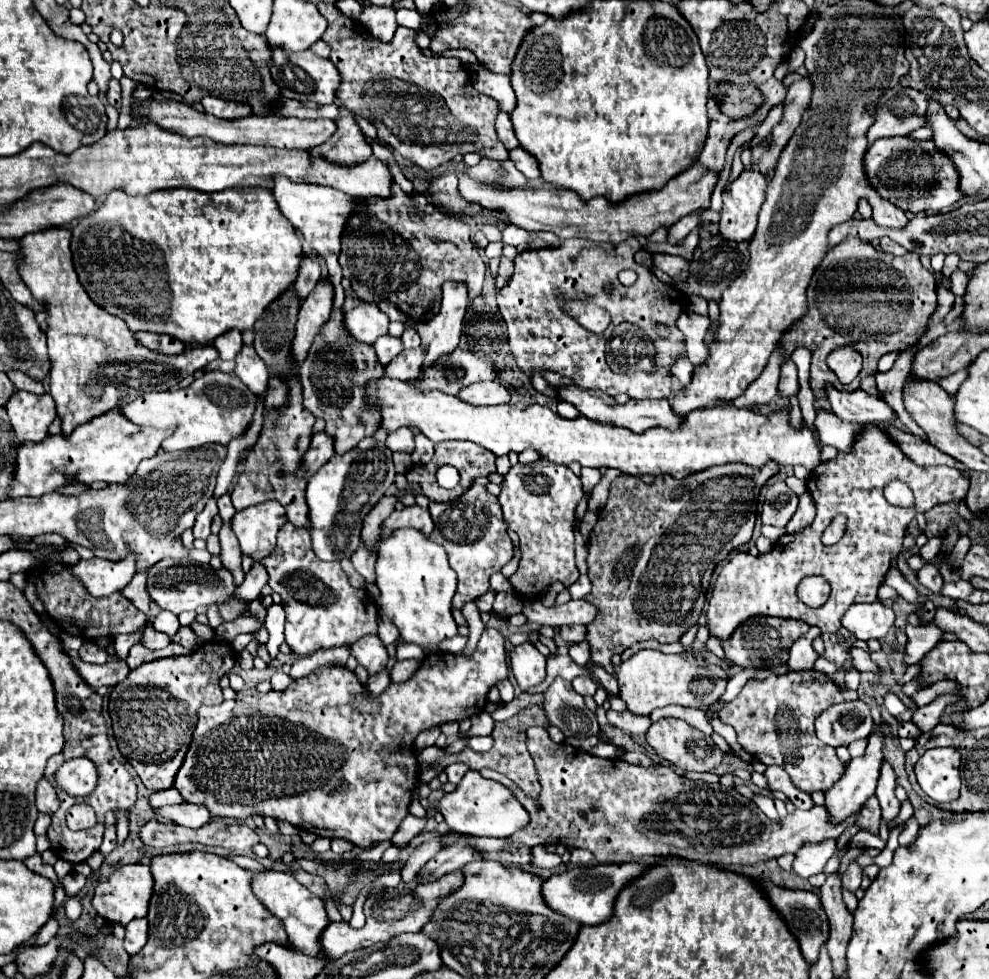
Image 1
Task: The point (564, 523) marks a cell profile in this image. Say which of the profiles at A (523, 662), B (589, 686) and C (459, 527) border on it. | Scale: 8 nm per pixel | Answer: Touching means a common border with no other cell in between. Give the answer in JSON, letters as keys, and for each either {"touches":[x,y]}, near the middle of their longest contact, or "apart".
{"A":"apart","B":"apart","C":{"touches":[502,512]}}

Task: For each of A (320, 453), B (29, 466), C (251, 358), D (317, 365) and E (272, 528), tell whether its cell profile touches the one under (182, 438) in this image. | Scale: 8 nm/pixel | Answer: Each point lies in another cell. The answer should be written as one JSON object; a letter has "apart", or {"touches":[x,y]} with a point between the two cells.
{"A":"apart","B":{"touches":[149,426]},"C":{"touches":[245,384]},"D":"apart","E":"apart"}

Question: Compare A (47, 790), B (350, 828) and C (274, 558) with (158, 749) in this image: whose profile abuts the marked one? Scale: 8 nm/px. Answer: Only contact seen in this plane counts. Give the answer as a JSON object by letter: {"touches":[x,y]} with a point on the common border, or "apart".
{"A":"apart","B":{"touches":[192,735]},"C":"apart"}

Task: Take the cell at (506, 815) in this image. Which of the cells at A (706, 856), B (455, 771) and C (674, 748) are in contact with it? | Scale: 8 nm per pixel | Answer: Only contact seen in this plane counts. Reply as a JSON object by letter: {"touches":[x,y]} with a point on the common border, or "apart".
{"A":{"touches":[515,798]},"B":{"touches":[463,777]},"C":"apart"}

